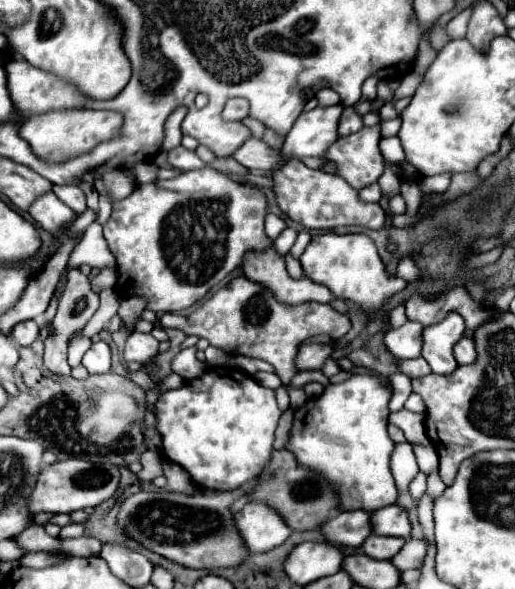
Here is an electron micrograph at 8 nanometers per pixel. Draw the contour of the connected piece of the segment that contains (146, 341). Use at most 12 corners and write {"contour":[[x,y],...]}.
{"contour":[[132,333],[124,359],[148,367],[158,355],[150,333]]}

